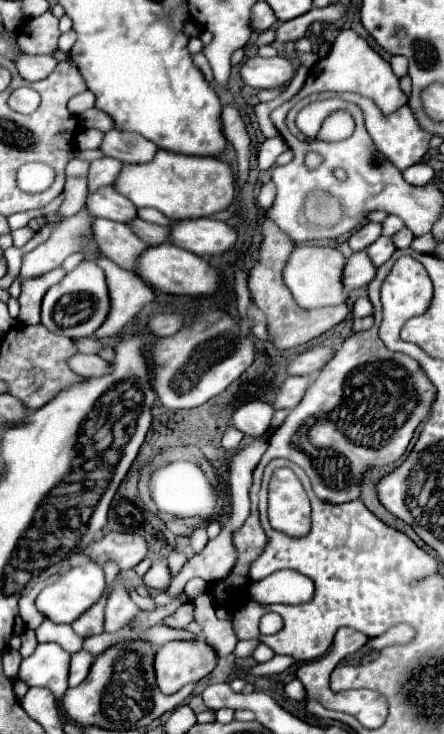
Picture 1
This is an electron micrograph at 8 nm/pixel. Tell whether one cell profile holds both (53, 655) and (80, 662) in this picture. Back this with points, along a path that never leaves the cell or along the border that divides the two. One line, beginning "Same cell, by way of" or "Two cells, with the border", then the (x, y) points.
Two cells, with the border (70, 687), (68, 685), (68, 675), (70, 670), (71, 655)

